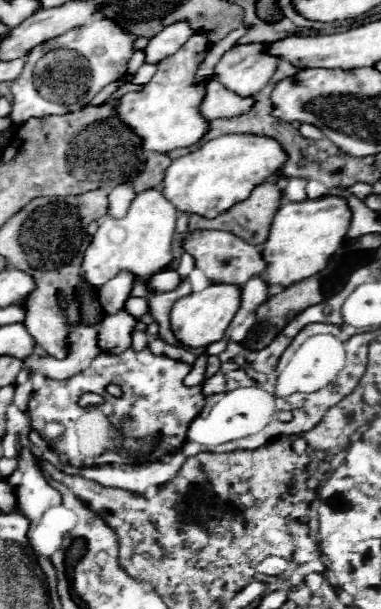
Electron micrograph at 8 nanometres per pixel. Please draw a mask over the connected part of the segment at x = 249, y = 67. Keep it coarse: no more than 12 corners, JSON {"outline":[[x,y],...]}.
{"outline":[[236,44],[216,64],[226,90],[246,98],[272,78],[264,44]]}

